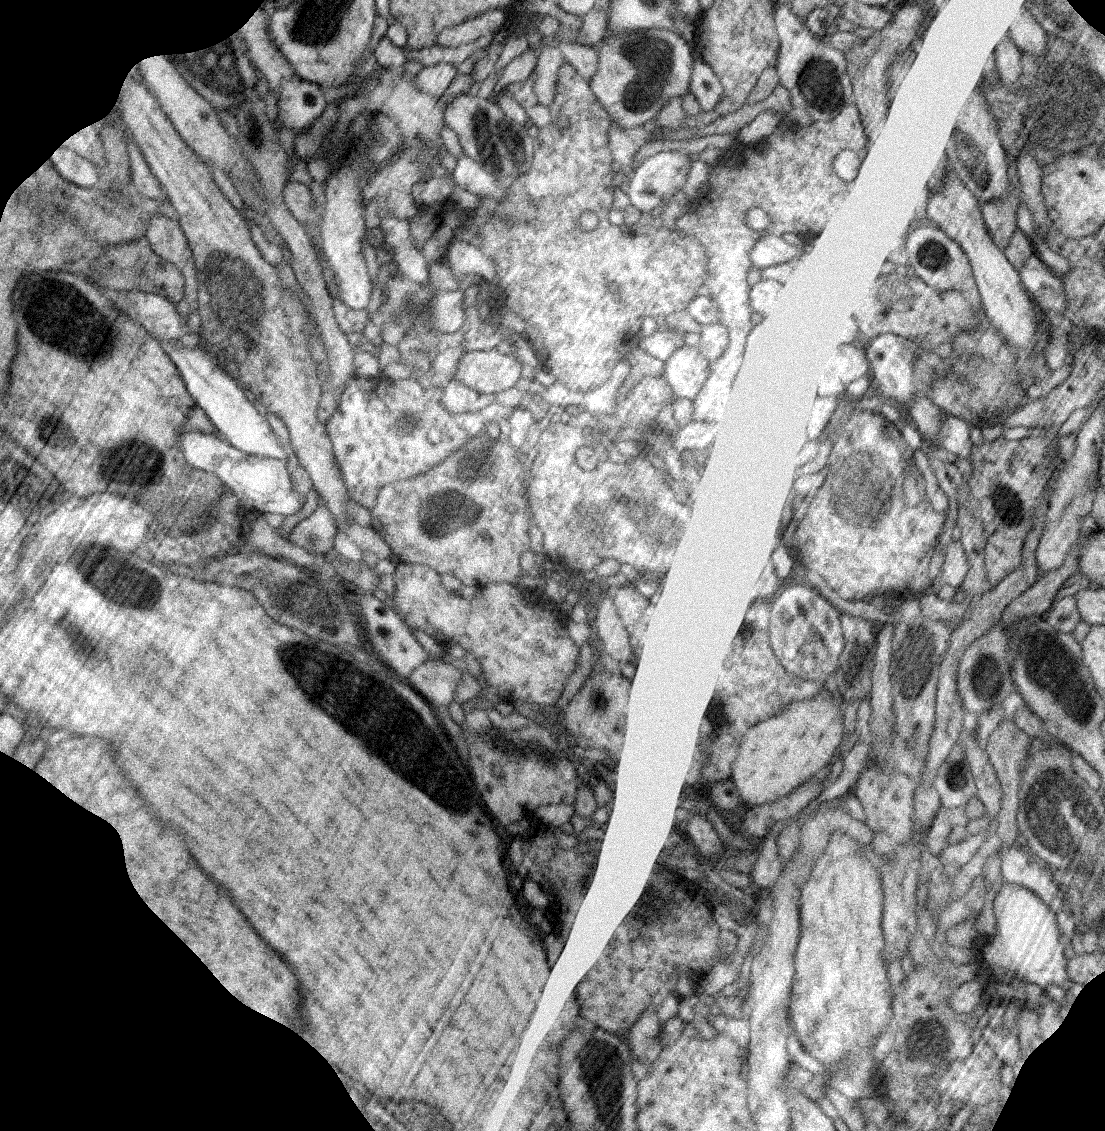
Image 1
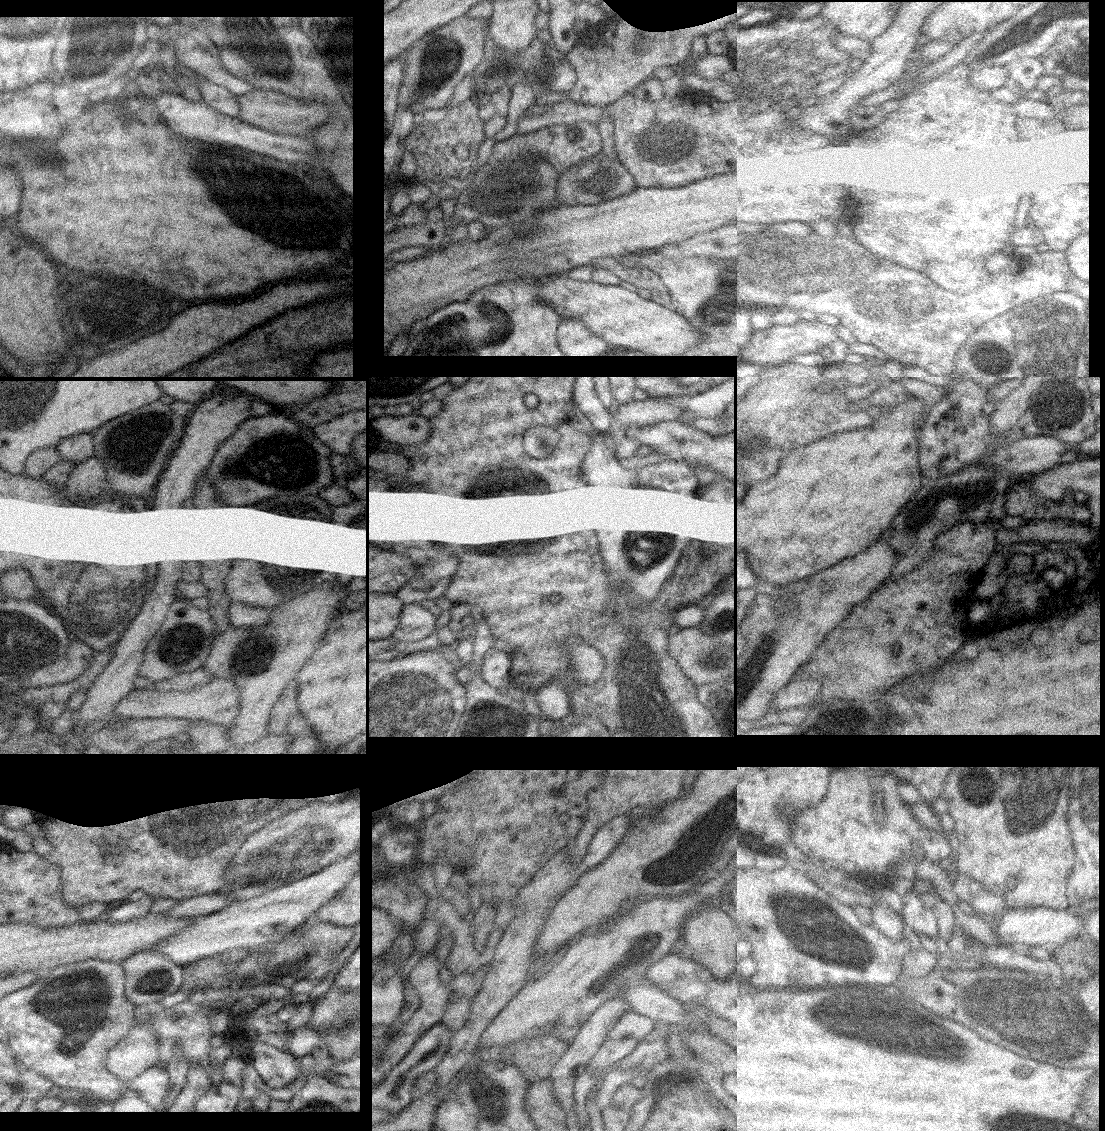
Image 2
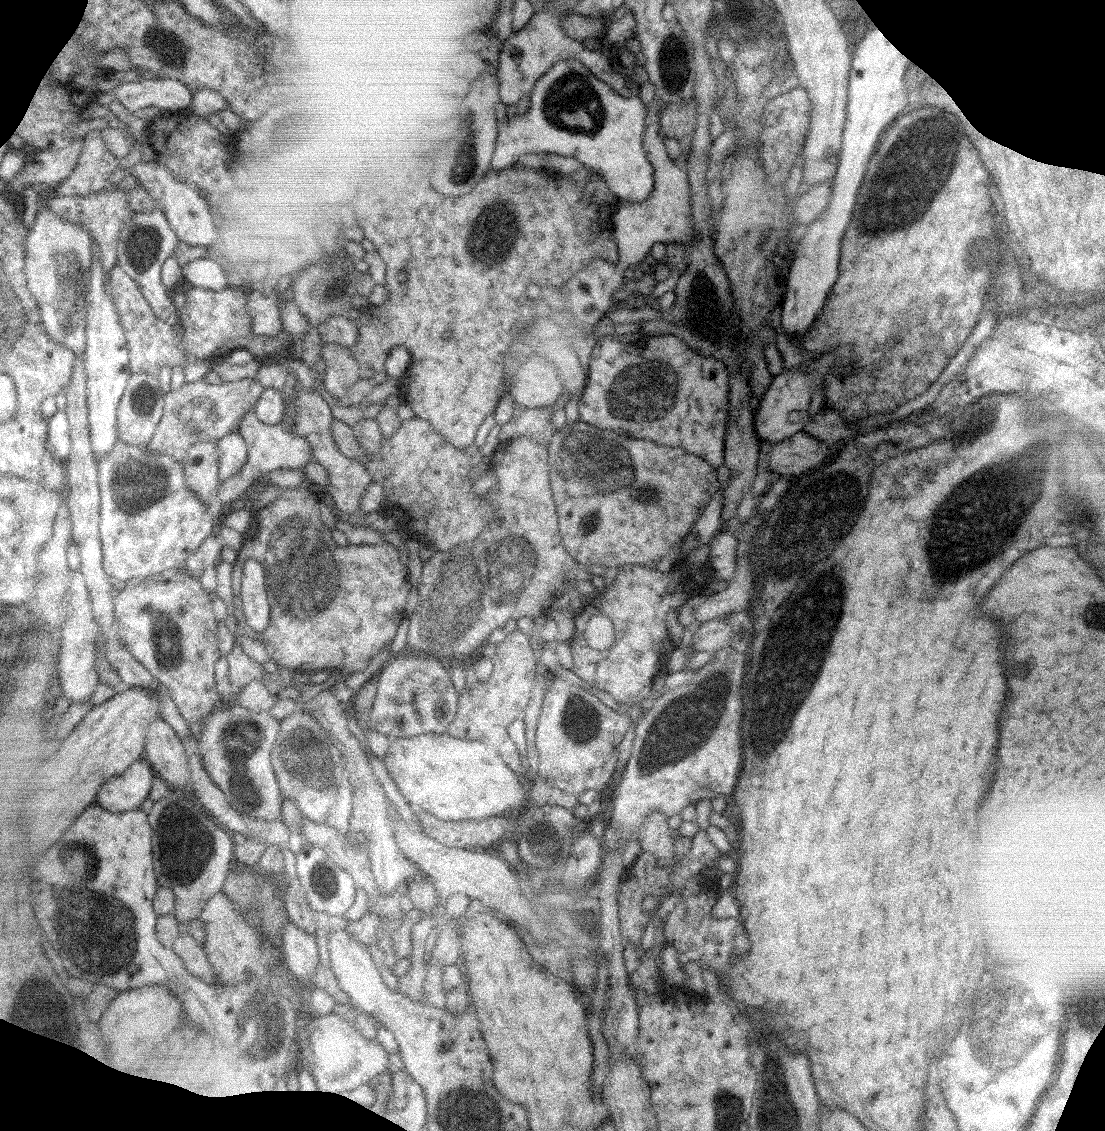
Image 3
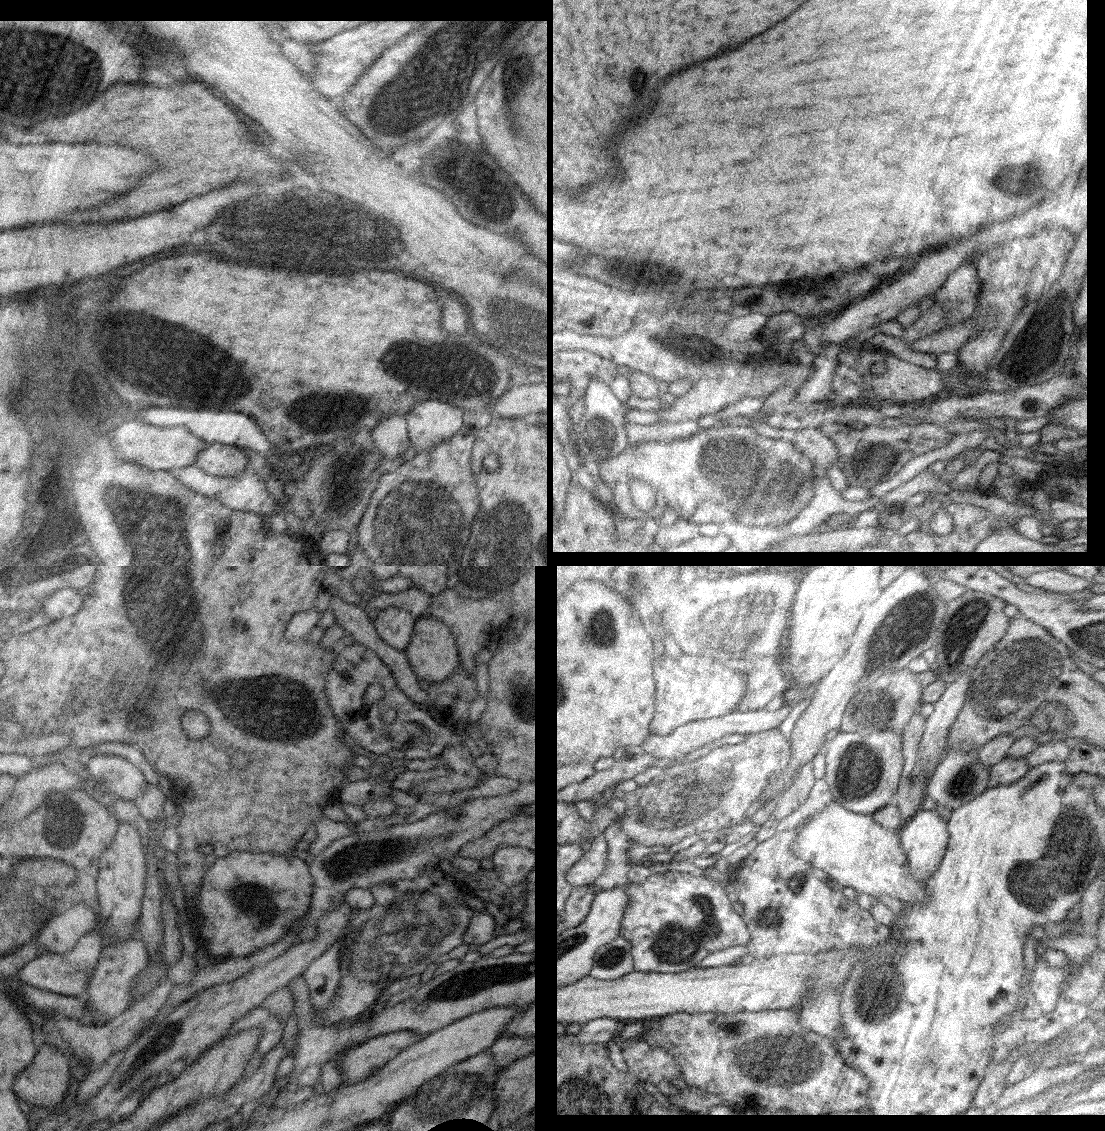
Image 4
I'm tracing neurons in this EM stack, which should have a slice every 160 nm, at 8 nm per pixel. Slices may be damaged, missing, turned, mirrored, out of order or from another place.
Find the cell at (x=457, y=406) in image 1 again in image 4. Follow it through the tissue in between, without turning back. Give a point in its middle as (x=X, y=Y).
(x=395, y=625)

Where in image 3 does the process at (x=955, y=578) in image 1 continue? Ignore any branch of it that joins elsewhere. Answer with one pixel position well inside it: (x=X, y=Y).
(x=244, y=668)

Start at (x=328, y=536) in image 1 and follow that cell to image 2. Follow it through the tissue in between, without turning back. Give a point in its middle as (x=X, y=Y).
(x=0, y=186)

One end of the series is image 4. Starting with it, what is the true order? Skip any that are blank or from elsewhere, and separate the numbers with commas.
4, 2, 3, 1

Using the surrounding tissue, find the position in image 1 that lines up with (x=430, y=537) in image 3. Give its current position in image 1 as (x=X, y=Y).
(x=656, y=469)

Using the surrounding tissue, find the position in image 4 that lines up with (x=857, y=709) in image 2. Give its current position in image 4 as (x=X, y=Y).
(x=1073, y=147)

